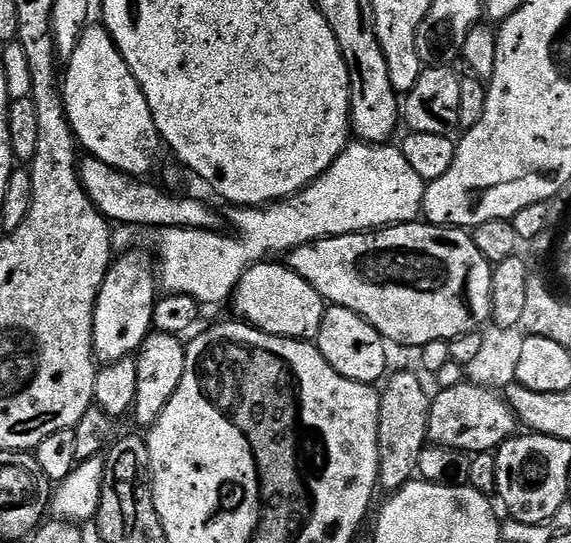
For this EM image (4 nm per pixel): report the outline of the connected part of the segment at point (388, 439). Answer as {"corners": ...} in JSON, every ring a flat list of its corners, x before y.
{"corners":[[399,371,382,388,379,421,380,488,394,493,414,480,419,455,428,442,432,398,422,381,411,371]]}

